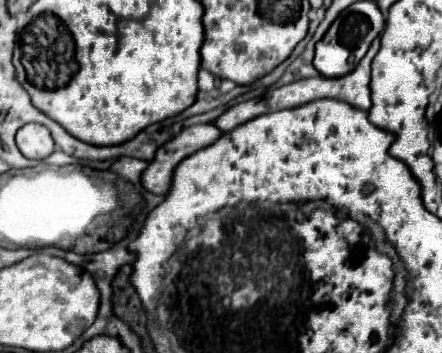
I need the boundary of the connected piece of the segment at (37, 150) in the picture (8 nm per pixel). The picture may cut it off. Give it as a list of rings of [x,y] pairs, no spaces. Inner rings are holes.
[[[29,123],[17,131],[17,147],[27,159],[43,161],[55,151],[55,141],[45,125]]]

